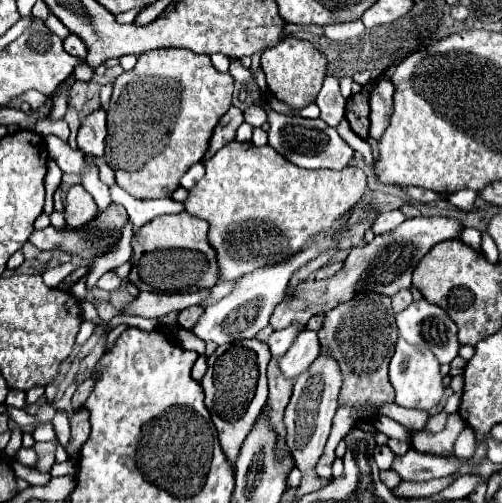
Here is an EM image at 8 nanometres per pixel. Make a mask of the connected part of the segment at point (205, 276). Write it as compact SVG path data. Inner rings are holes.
M189 213L159 215L145 223L131 239L131 271L129 283L139 291L157 293L193 293L197 289L209 289L217 281L215 251L207 241L207 221Z

